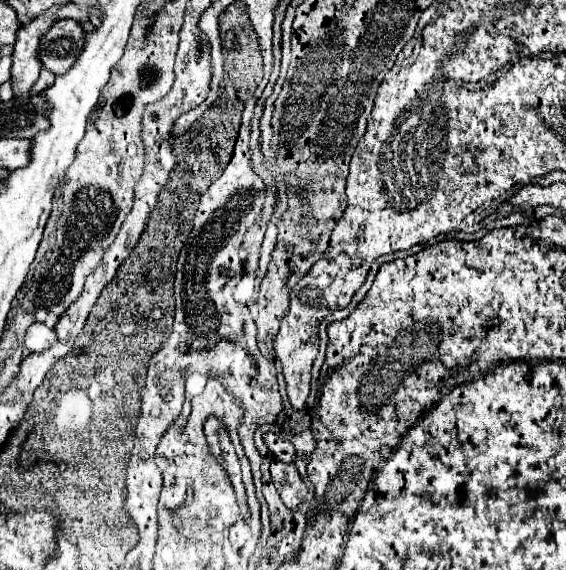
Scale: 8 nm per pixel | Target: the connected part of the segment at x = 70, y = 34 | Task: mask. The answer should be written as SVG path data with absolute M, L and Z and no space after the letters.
M72 19L56 21L46 35L42 35L42 43L38 47L38 59L44 69L60 75L68 71L76 57L80 55L84 45L84 29L80 23Z

